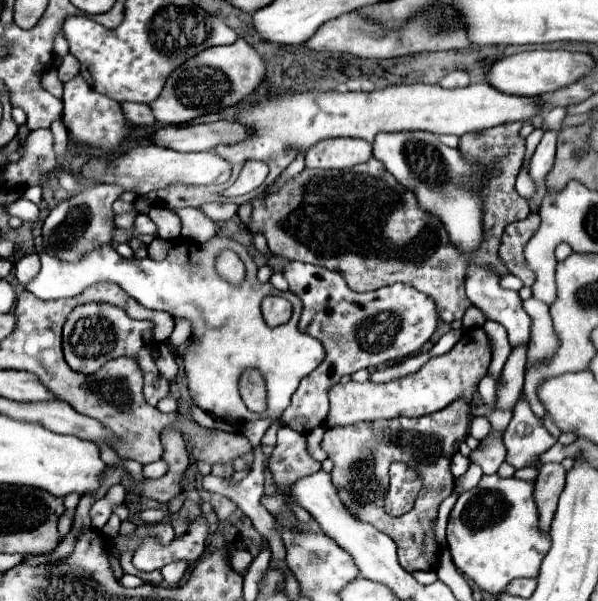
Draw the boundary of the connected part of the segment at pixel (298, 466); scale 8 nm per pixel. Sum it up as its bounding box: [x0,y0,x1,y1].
[262,427,322,519]

